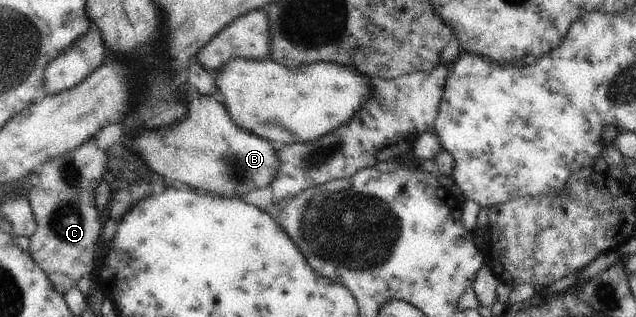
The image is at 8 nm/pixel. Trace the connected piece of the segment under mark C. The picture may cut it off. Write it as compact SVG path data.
M89 139L79 149L42 165L39 182L28 195L37 229L26 252L45 271L59 295L67 295L84 275L93 276L104 227L95 203L95 189L105 171L107 153L97 147L95 139Z

